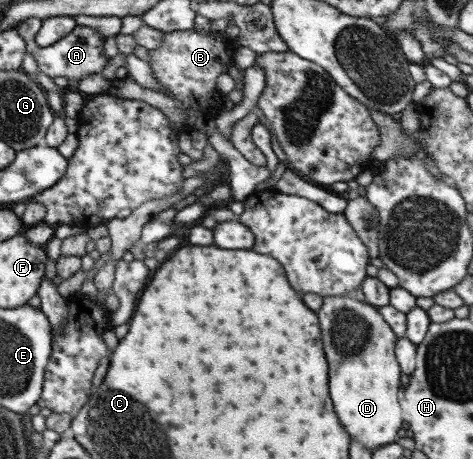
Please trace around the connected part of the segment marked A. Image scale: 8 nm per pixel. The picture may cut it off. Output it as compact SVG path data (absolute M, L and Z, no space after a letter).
M29 18L22 21L17 26L20 36L24 39L27 46L27 53L34 57L38 63L40 72L44 72L50 78L58 78L64 76L68 80L72 80L72 84L81 78L86 78L91 74L101 73L108 66L109 58L104 53L105 38L97 33L97 30L84 25L76 25L76 28L63 36L60 40L54 42L50 46L40 47L35 41L35 36L39 31L40 20L38 18Z

